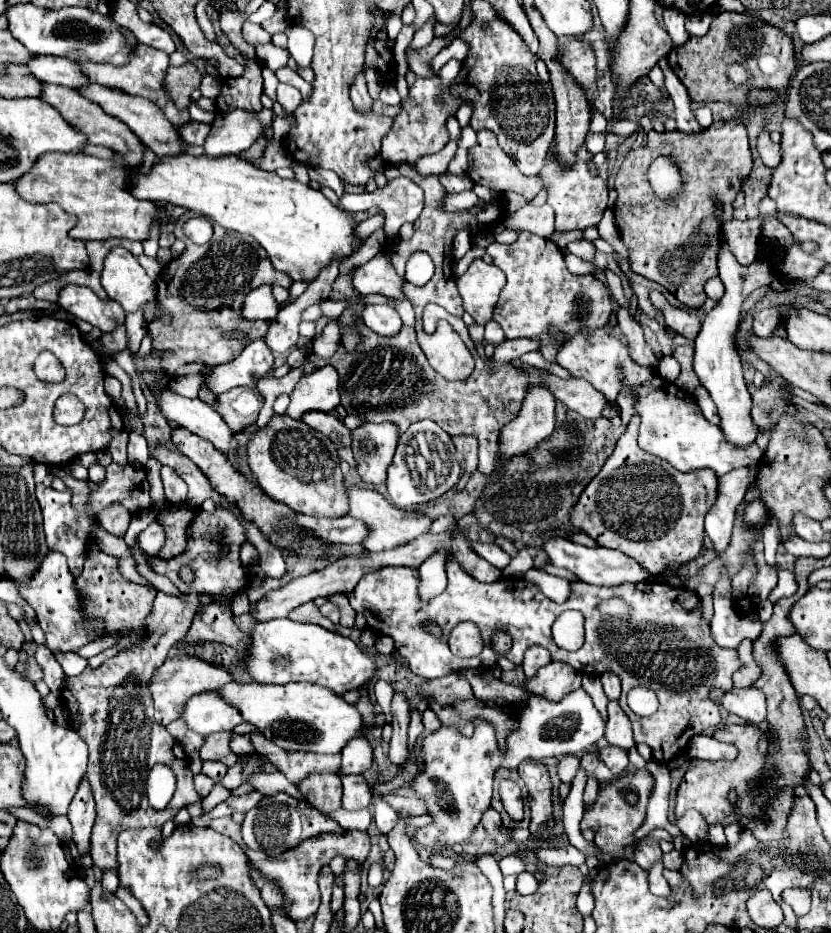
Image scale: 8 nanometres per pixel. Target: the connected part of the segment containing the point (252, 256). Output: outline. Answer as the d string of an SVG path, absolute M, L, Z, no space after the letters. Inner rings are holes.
M187 211L183 217L175 221L175 237L185 241L187 251L173 259L157 277L157 301L165 305L173 321L171 325L163 325L153 321L149 325L151 333L151 349L167 353L161 359L161 367L169 375L207 375L215 365L227 363L235 359L241 349L245 349L251 341L265 337L269 321L245 321L241 317L241 301L249 291L261 285L281 285L285 289L291 287L291 279L285 273L275 273L271 269L271 261L261 245L253 237L243 233L223 231L219 225L213 225L215 233L209 241L209 247L191 247L191 241L183 233L183 223L191 217ZM223 331L245 331L249 341L225 341Z

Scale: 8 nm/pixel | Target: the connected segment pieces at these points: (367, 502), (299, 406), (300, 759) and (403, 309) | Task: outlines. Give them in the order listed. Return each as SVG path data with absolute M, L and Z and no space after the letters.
M349 487L347 491L349 495L349 515L355 519L363 519L367 521L367 525L371 527L369 537L363 541L363 547L367 551L387 551L387 549L395 549L399 545L405 545L413 539L417 539L419 535L427 533L431 529L433 519L429 519L423 513L417 511L401 511L395 505L391 505L381 493L377 493L375 489L367 489L367 487Z
M323 367L307 377L301 377L295 391L291 393L291 403L285 411L291 419L303 419L309 411L333 413L339 405L339 375L331 367Z
M253 733L253 745L259 755L267 757L277 771L281 771L293 785L299 785L303 777L311 773L337 773L341 765L341 755L317 755L305 751L285 751L275 743L267 741L263 735Z
M375 255L353 273L353 289L361 295L383 293L387 299L397 303L397 313L405 325L415 325L415 313L409 299L403 295L403 277L397 275L387 257Z

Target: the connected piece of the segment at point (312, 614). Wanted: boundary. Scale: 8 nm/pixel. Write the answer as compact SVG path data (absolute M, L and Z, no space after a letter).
M313 601L307 605L299 605L299 609L293 609L289 613L289 619L299 621L299 623L315 623L315 625L321 625L329 631L339 631L339 627L333 621L327 621L327 617L319 611L319 607Z

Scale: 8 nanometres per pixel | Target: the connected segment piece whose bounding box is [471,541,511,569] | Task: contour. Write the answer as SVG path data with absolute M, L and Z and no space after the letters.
M471 541L471 545L473 545L473 549L483 557L483 559L487 559L491 565L495 565L495 567L499 567L499 569L503 569L503 567L507 567L509 565L509 561L511 561L511 557L509 557L509 553L505 553L499 545L495 545L495 543L473 543Z

